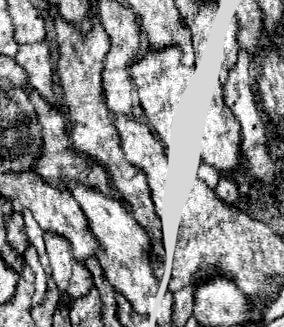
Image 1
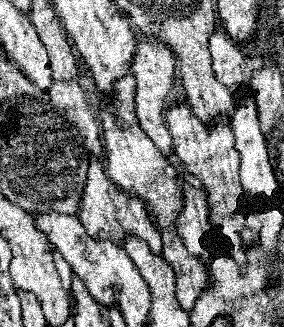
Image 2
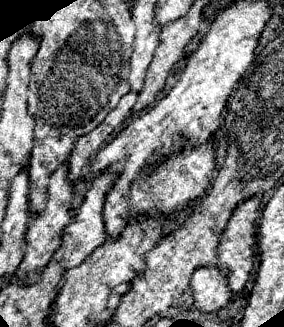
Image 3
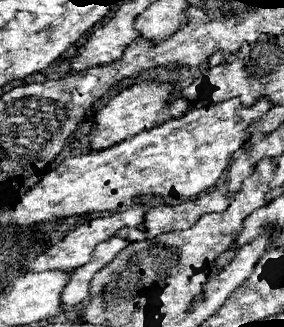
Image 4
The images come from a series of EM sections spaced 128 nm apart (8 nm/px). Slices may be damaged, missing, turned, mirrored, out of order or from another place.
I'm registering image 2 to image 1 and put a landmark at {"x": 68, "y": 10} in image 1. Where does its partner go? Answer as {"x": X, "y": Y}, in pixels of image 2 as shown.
{"x": 92, "y": 26}

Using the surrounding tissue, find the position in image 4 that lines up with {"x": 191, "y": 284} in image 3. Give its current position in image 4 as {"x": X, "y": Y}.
{"x": 150, "y": 47}

